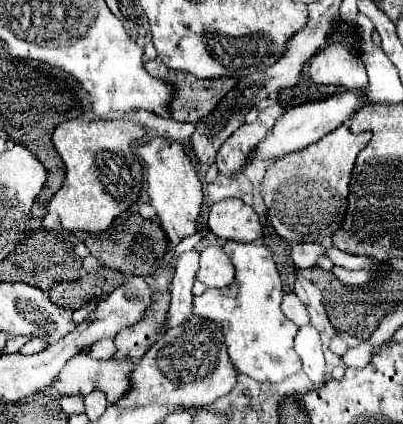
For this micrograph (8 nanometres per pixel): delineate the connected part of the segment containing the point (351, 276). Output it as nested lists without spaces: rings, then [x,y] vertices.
[[[337,265],[331,271],[347,287],[361,287],[361,285],[365,285],[371,279],[371,273],[373,273],[373,271],[349,271],[349,269],[343,269],[343,267],[337,267]]]

